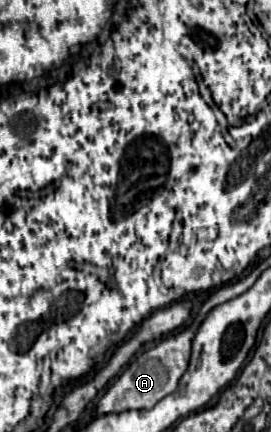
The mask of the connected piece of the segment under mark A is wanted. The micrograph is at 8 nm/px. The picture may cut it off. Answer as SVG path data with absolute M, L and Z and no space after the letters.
M197 328L193 332L179 332L173 336L167 336L163 342L159 342L155 348L143 352L135 358L133 364L109 386L109 390L103 394L103 398L97 404L97 414L119 414L127 410L149 410L153 408L161 398L171 394L177 388L179 378L185 374L189 356L191 356L191 340L197 334Z

